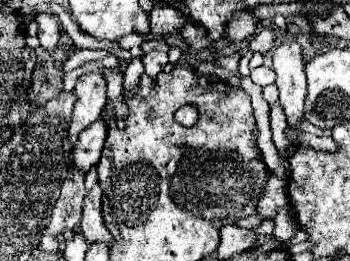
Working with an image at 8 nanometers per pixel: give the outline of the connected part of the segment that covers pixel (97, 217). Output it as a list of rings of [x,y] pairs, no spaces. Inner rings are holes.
[[[96,184],[90,192],[86,192],[82,202],[82,236],[90,240],[102,240],[104,244],[110,244],[110,232],[106,232],[106,226],[102,226],[102,188]]]

